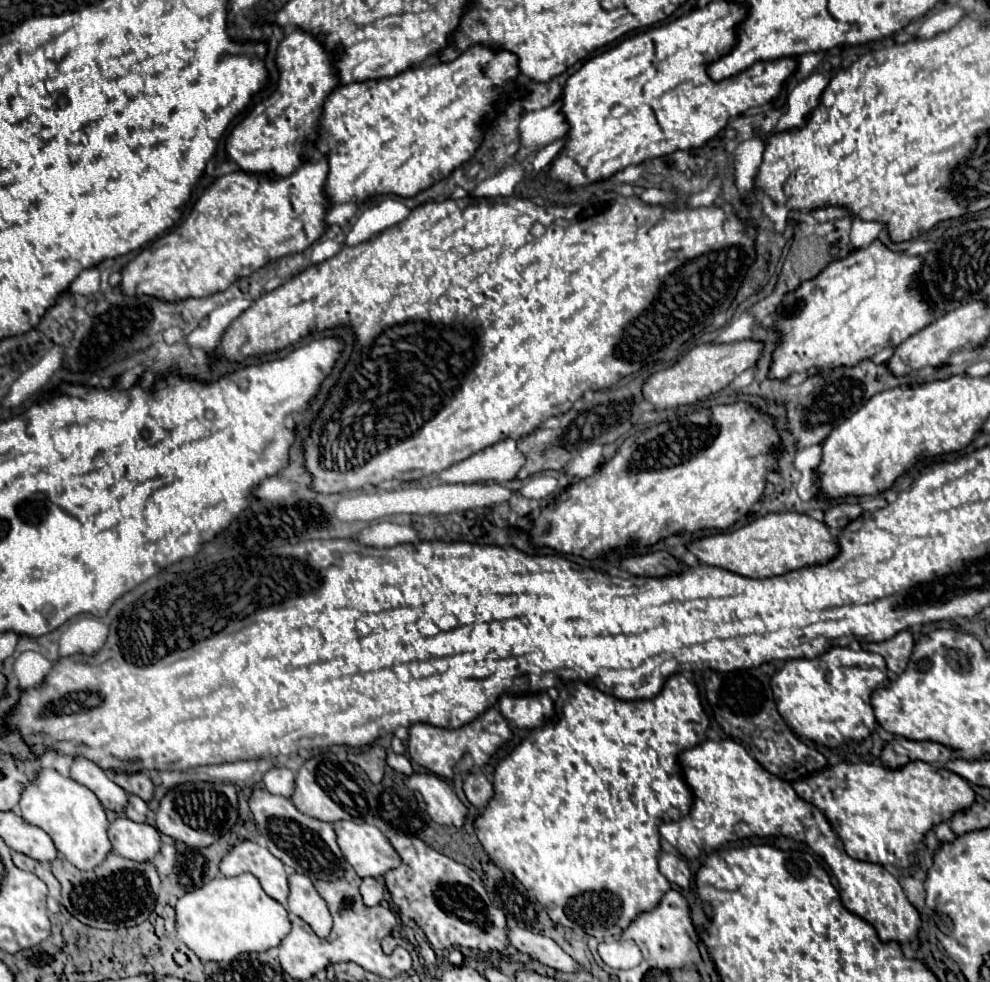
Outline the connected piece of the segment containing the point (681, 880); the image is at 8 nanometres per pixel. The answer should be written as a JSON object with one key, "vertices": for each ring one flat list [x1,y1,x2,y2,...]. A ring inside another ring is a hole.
{"vertices":[[662,852,660,854,660,872,674,884,678,884,680,888,688,890,690,882,692,882,692,872,686,864,686,860,682,856,670,854,670,852]]}

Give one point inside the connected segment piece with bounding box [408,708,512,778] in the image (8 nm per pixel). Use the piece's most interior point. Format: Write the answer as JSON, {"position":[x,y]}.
{"position":[438,749]}

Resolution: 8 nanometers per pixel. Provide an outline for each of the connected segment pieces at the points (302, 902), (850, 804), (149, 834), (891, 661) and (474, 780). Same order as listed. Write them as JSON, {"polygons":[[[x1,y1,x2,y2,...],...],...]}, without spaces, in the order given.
{"polygons":[[[292,872,288,876,290,896,288,910,300,916,320,938,330,936,332,932,332,914,324,902,324,898,314,890,314,884,308,876]],[[920,760,908,762,898,770,874,762,842,762,794,782,792,788,802,800,816,806,828,818,832,830,844,842,848,856,864,862,890,864,898,868,906,868,912,864,912,854,916,850,916,844,924,838,924,834,932,826,950,820,954,812,964,810,974,802,974,792,964,778,960,778,958,774,942,766,930,766,928,762,920,762]],[[120,816,110,822,108,838,112,842,112,848,120,856,136,862,152,860,154,854,160,850,158,830,146,822,128,820,126,816]],[[902,630,902,632,898,632,890,640,884,640,884,642,862,642,860,646,864,650,880,654,886,660,888,670,892,670,894,674,902,674,904,668,906,668,906,662,910,658,910,654,912,654,914,640,912,640,910,632]],[[472,770,464,778,464,794,470,800,470,804,484,808,494,792,492,792,492,784,488,782,488,778,480,770]]]}

